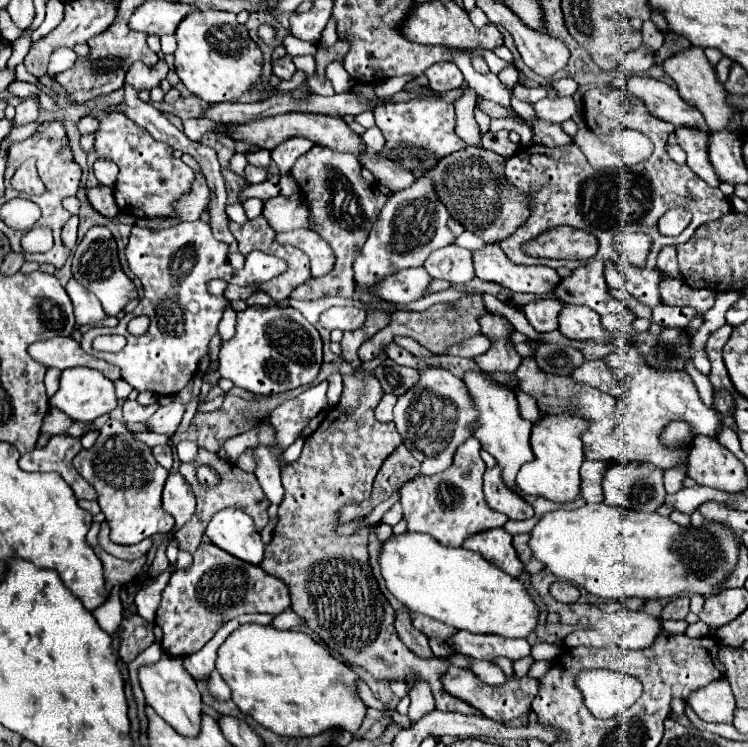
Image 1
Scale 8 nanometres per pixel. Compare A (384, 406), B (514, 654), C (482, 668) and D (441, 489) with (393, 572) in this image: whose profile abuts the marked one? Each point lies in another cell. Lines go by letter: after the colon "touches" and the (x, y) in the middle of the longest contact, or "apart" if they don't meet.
A: apart
B: touches (491, 634)
C: apart
D: touches (433, 538)

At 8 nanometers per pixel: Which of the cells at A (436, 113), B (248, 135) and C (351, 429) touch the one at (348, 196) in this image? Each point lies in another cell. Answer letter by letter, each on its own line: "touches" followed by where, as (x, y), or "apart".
A: apart
B: touches (335, 150)
C: apart

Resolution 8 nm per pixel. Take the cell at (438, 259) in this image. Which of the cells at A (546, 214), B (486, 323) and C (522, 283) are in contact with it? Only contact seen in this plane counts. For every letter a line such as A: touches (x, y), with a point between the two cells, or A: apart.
A: apart
B: apart
C: touches (473, 264)

